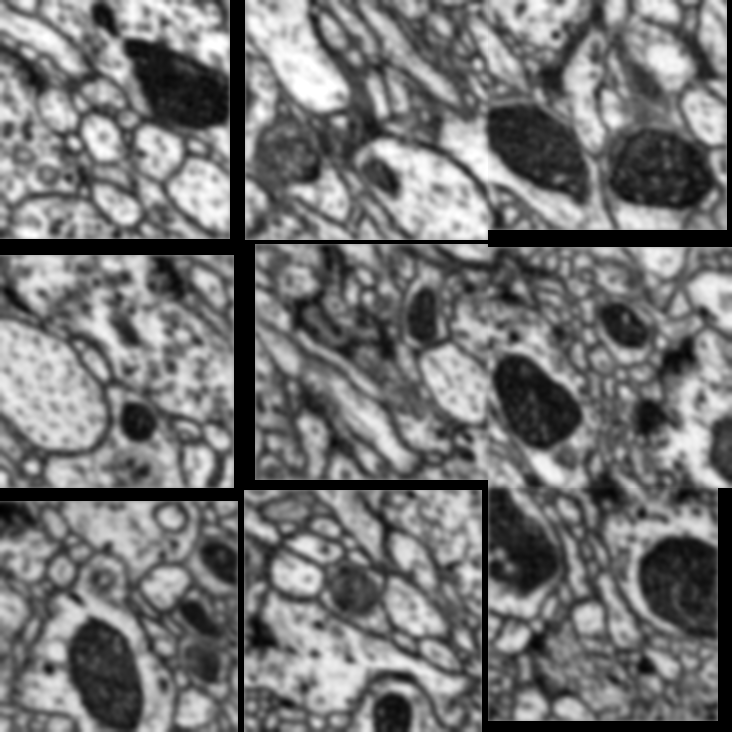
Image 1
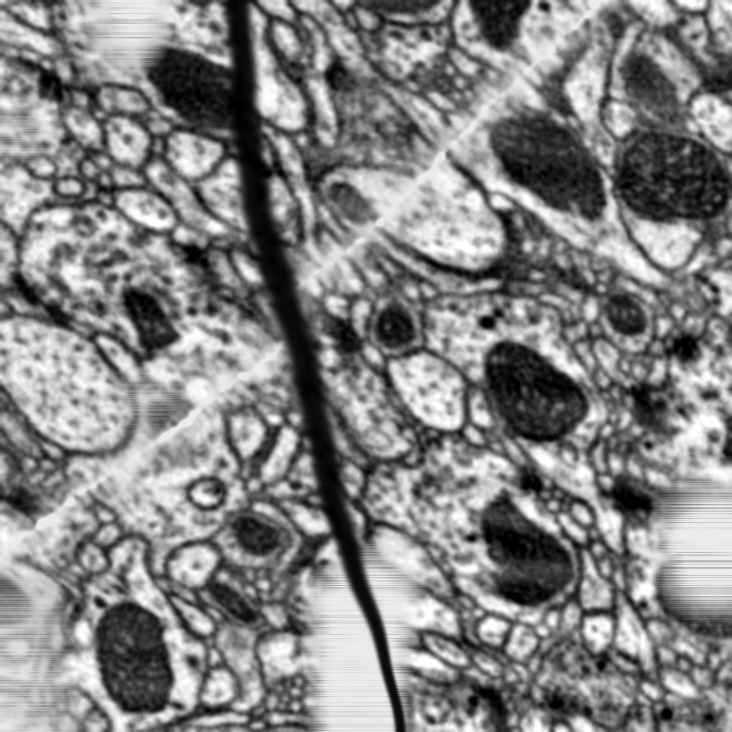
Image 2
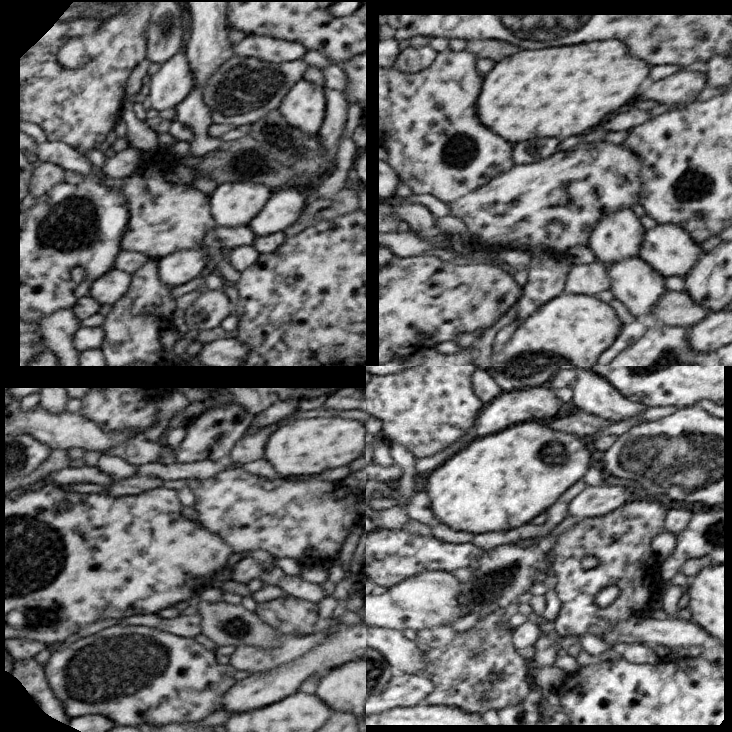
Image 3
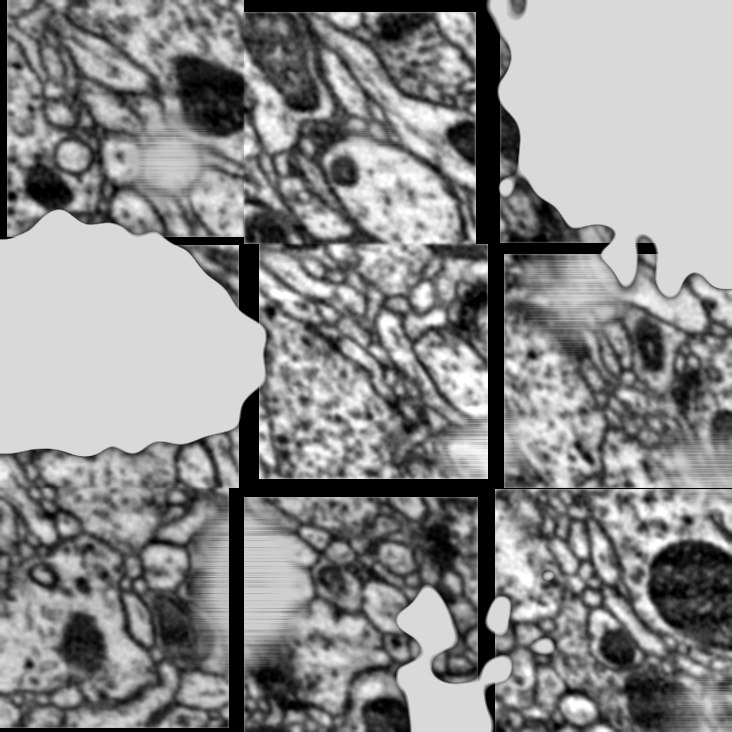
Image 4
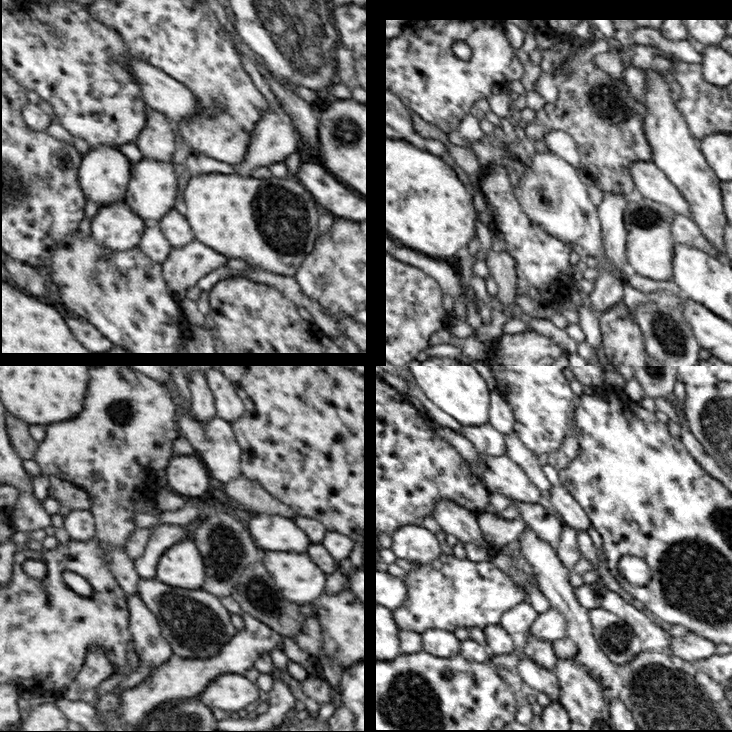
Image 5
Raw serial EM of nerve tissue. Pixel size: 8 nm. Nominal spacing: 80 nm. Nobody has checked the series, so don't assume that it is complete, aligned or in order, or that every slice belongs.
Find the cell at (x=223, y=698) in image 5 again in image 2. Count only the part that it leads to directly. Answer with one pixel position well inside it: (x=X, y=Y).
(x=222, y=690)

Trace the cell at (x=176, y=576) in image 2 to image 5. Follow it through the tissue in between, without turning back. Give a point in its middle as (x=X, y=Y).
(x=183, y=566)

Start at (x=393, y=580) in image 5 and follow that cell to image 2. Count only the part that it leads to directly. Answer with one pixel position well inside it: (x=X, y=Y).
(x=419, y=608)

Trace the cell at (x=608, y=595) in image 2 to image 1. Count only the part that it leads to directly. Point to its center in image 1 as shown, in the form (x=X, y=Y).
(x=576, y=578)

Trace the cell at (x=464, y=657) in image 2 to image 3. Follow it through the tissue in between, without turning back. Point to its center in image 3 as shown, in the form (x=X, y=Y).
(x=108, y=289)

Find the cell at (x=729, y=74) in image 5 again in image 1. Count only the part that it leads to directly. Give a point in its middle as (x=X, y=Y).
(x=645, y=0)

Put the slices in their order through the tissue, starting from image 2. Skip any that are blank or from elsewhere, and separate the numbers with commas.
2, 1, 4, 3, 5

